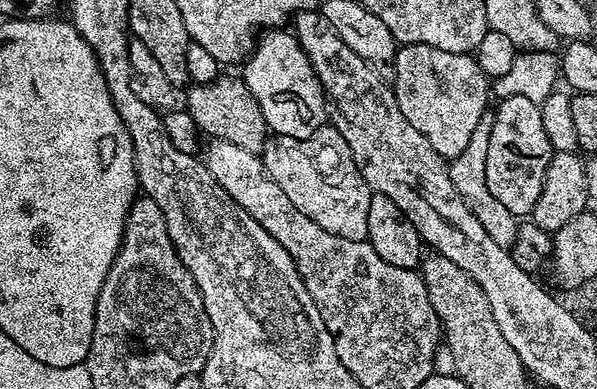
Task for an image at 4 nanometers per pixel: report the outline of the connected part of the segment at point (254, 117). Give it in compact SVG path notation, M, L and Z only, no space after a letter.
M221 74L205 84L192 84L187 92L186 110L205 137L234 142L234 146L242 146L242 150L263 153L270 139L268 123L266 118L262 118L262 106L258 106L258 98L250 94L250 86L246 86L239 75Z

